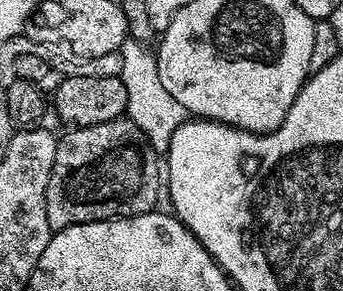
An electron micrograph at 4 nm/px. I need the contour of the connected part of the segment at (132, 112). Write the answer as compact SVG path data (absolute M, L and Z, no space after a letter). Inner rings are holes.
M128 38L123 42L119 53L122 55L122 66L119 77L125 86L127 112L126 117L133 120L137 128L145 133L156 153L163 154L171 143L172 134L187 120L188 113L183 105L161 85L157 73L155 54L144 43Z

